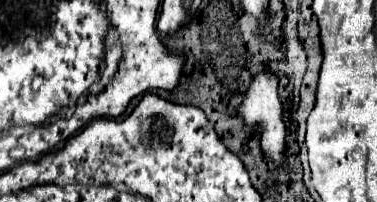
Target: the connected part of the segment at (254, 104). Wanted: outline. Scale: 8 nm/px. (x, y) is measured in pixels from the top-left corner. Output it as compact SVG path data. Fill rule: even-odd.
M265 70L257 74L239 108L239 114L249 126L261 124L263 154L275 164L281 164L285 152L285 124L277 84L279 82L271 72Z

